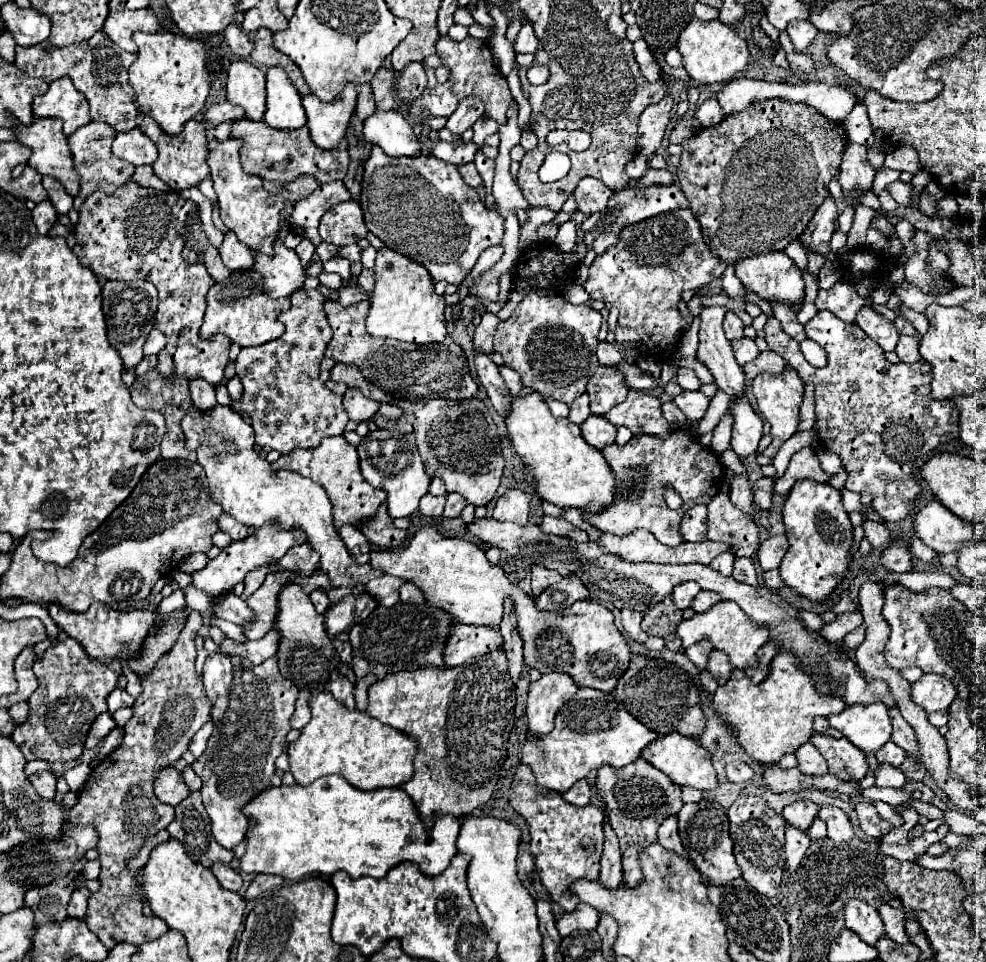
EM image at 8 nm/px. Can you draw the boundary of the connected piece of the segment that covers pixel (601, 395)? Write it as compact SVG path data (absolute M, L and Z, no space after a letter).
M599 367L587 385L587 393L591 397L591 413L605 415L611 407L625 401L627 391L629 389L621 381L617 367Z

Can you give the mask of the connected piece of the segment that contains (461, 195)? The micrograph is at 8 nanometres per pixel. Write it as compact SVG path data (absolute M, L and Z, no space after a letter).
M375 145L369 161L365 163L363 191L359 203L365 213L365 223L369 231L377 235L389 249L395 249L405 257L421 263L431 273L433 281L461 285L475 267L479 255L487 247L501 243L505 233L505 219L497 211L485 209L485 203L479 199L477 191L463 181L455 165L449 165L433 155L405 159L385 157L385 153L381 153L381 149L377 149Z

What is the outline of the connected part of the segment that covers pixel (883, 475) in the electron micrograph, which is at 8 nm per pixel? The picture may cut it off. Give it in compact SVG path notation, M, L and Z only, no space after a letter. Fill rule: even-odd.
M817 311L805 325L805 331L807 337L819 343L829 355L829 363L823 369L805 361L799 343L783 333L775 317L769 317L765 325L765 341L771 351L785 357L789 367L795 369L805 383L813 381L817 435L827 449L841 457L849 473L845 489L871 493L871 505L883 519L905 519L921 495L915 469L925 465L941 443L957 437L955 403L935 401L931 397L931 373L921 369L921 361L913 365L889 363L883 357L883 349L857 325L845 325L829 311ZM815 371L817 377L813 377Z

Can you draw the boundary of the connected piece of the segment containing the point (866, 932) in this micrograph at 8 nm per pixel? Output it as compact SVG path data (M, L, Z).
M849 901L845 907L847 927L857 933L867 945L875 945L885 935L885 923L877 909L865 905L865 901Z

